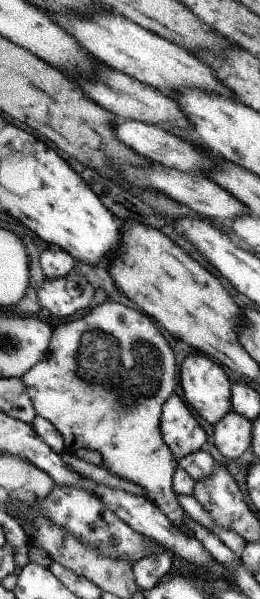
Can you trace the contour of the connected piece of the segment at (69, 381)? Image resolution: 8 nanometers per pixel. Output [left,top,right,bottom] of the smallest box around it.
[22,301,195,538]

